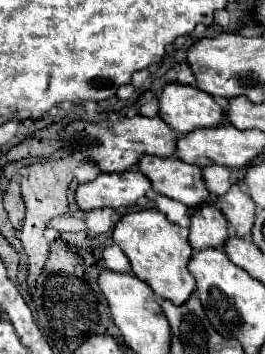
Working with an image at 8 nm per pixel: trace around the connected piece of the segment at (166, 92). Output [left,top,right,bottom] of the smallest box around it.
[159,84,225,134]

